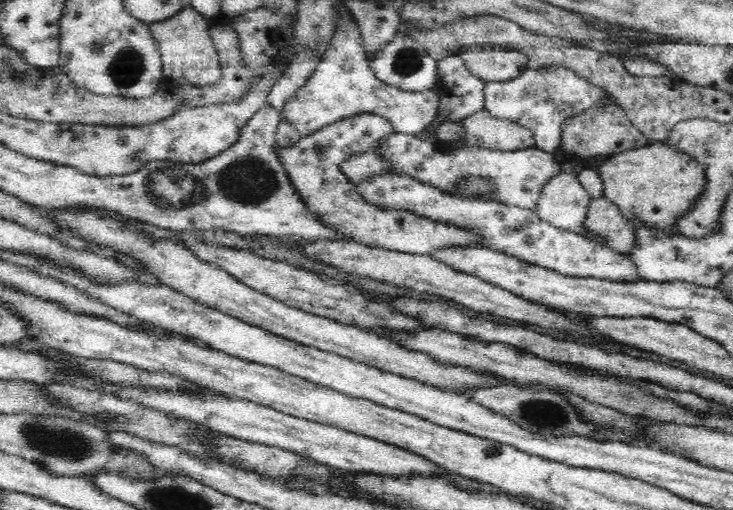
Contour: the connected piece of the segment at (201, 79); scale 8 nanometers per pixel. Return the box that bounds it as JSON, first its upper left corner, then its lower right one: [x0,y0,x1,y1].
[150,6,221,87]

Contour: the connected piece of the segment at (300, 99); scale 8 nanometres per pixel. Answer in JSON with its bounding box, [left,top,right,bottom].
[281,2,438,137]

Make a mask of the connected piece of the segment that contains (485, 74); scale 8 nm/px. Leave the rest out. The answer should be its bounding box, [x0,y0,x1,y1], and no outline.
[460,43,529,83]

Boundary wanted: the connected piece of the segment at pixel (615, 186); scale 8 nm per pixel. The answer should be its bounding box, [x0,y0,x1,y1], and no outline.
[597,142,707,238]

